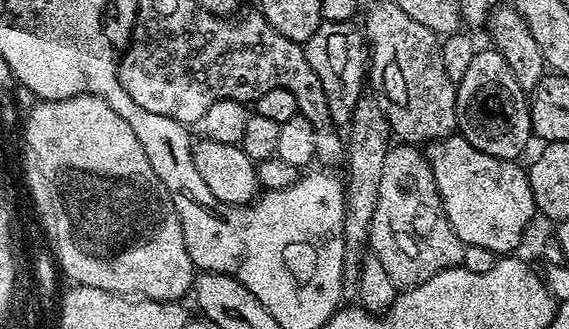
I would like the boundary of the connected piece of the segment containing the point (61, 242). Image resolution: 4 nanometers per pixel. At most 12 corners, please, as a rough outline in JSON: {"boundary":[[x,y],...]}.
{"boundary":[[96,95],[22,124],[72,284],[174,303],[195,286],[177,209]]}

